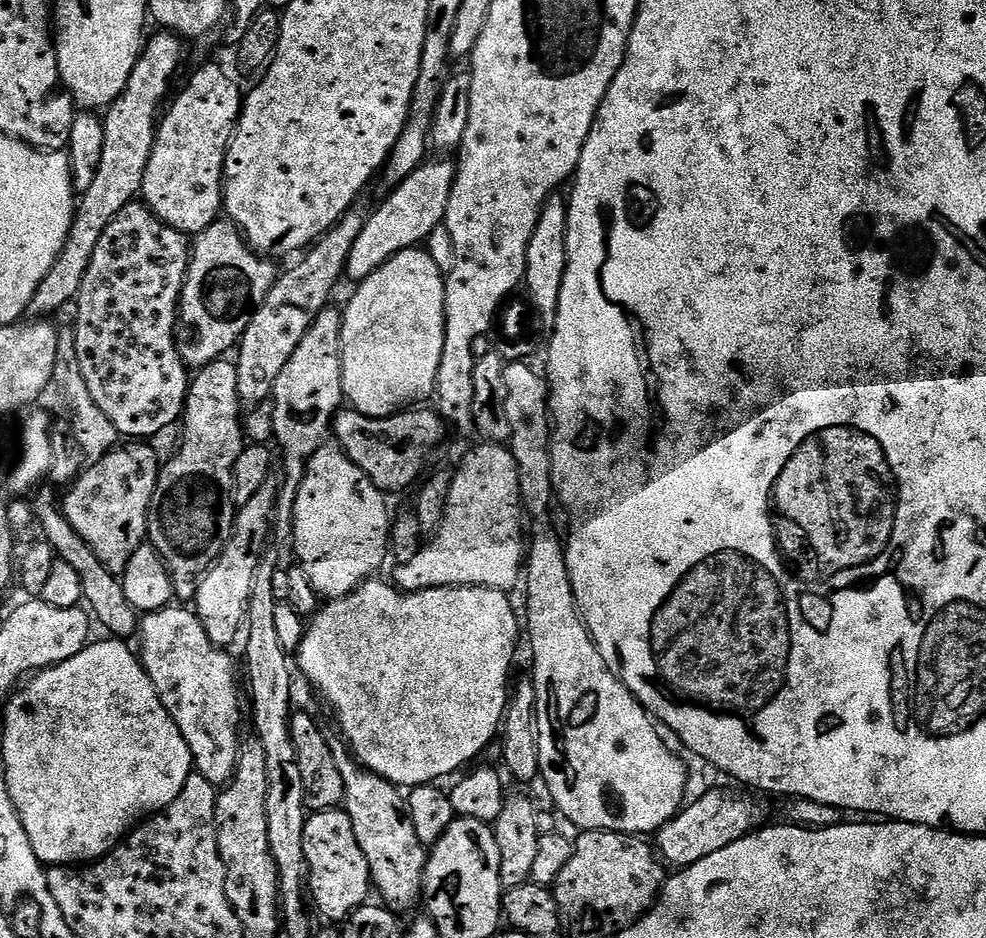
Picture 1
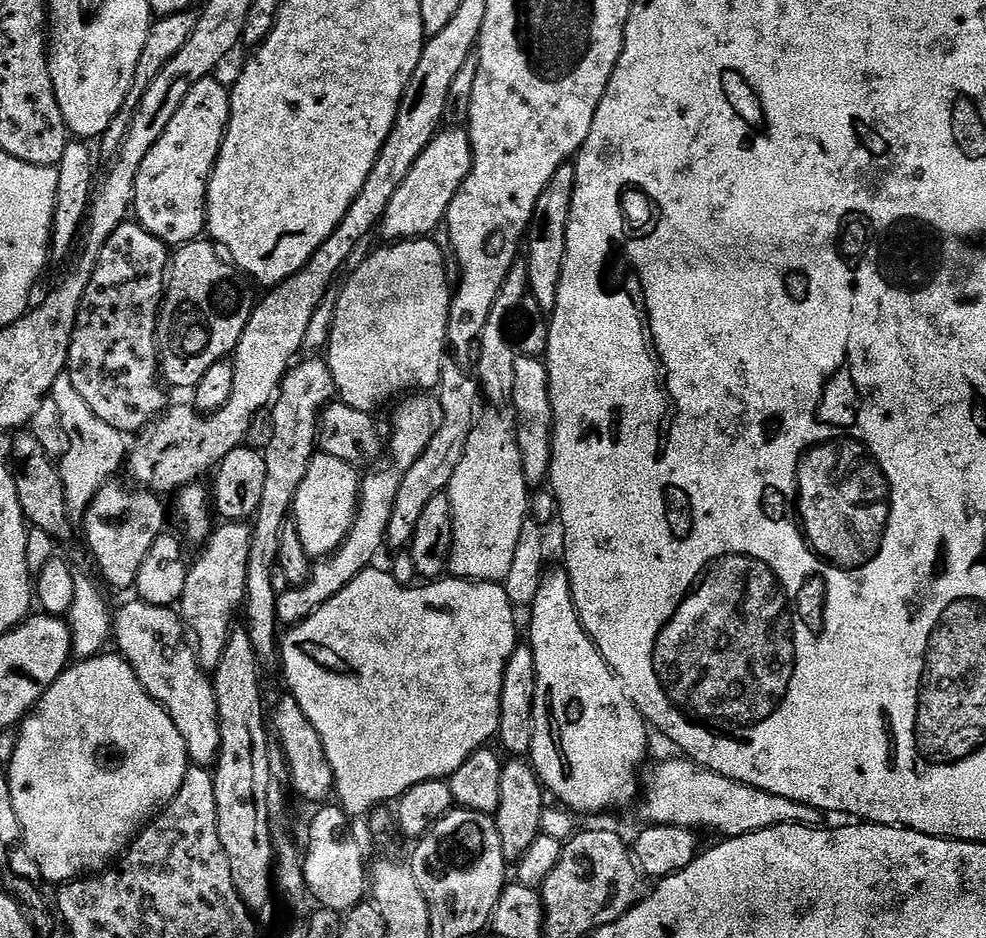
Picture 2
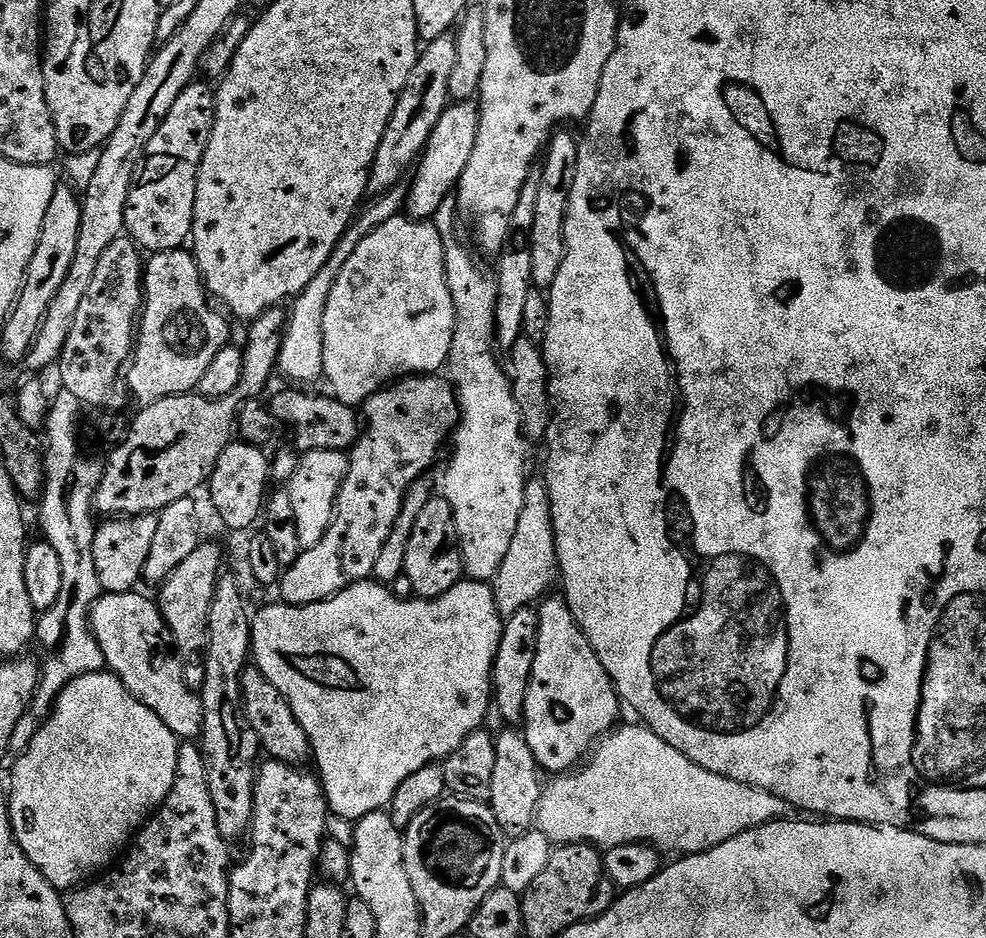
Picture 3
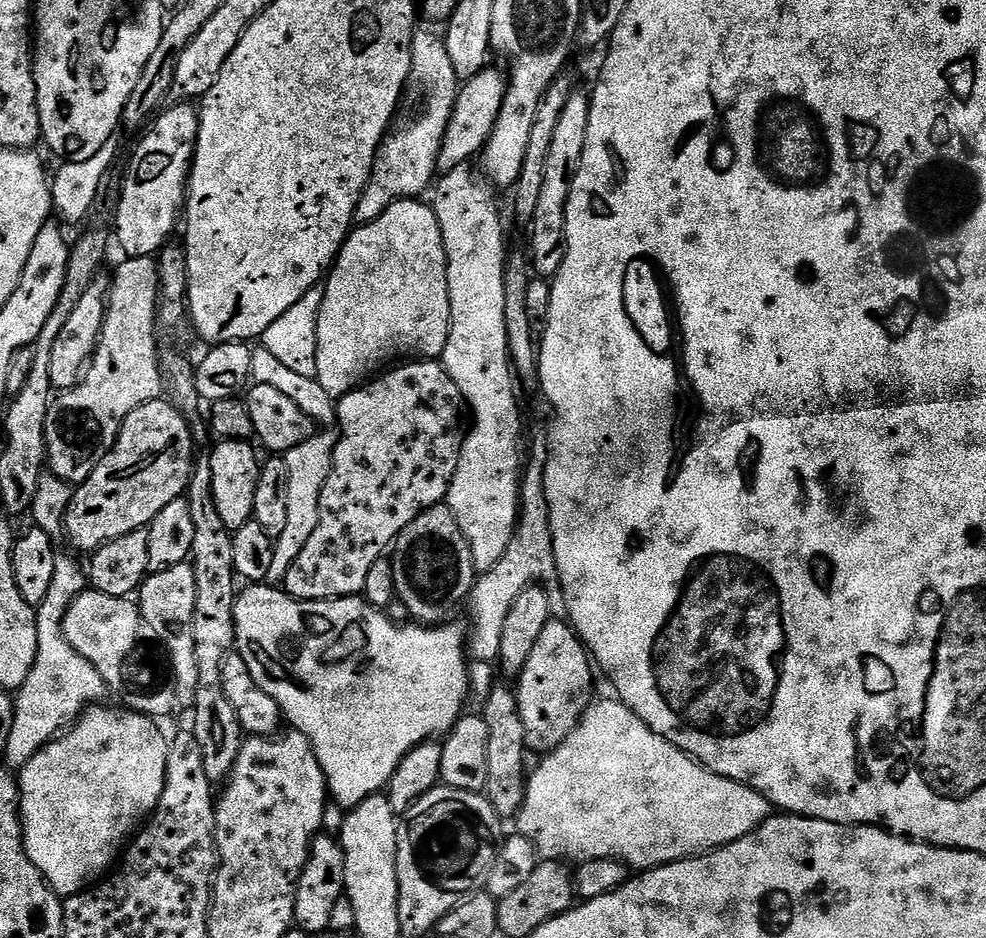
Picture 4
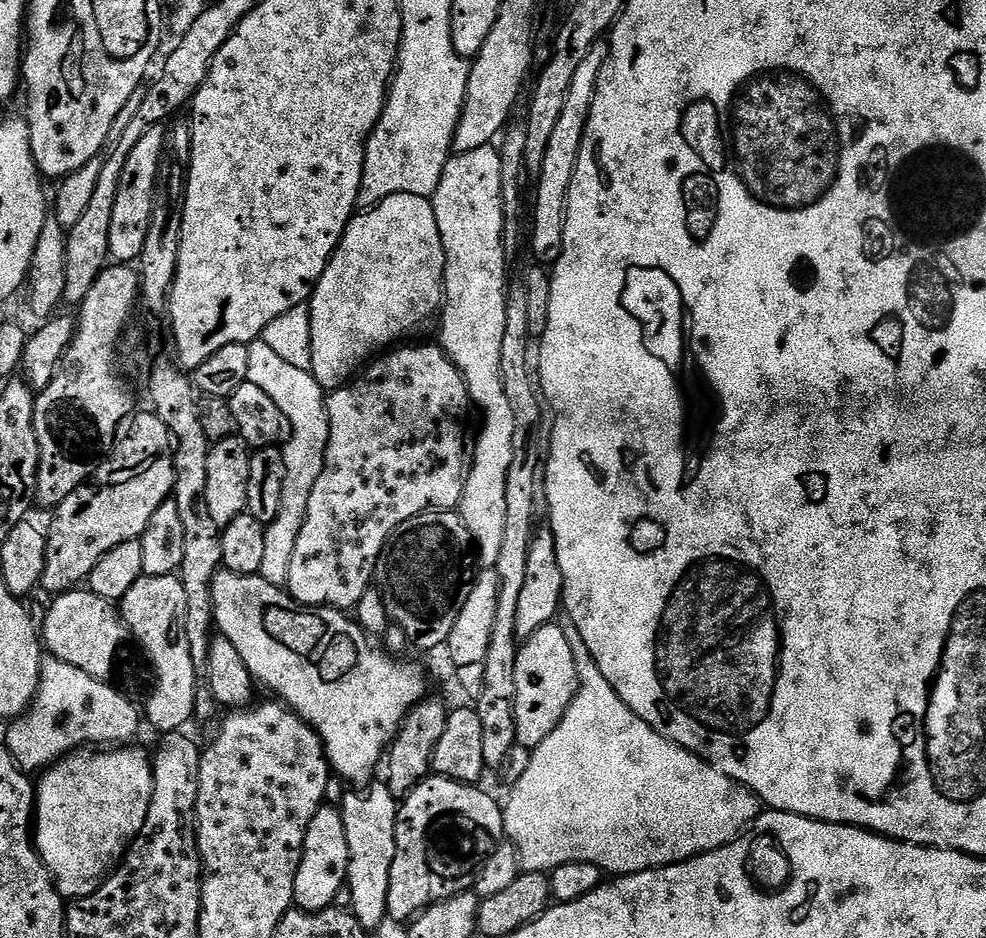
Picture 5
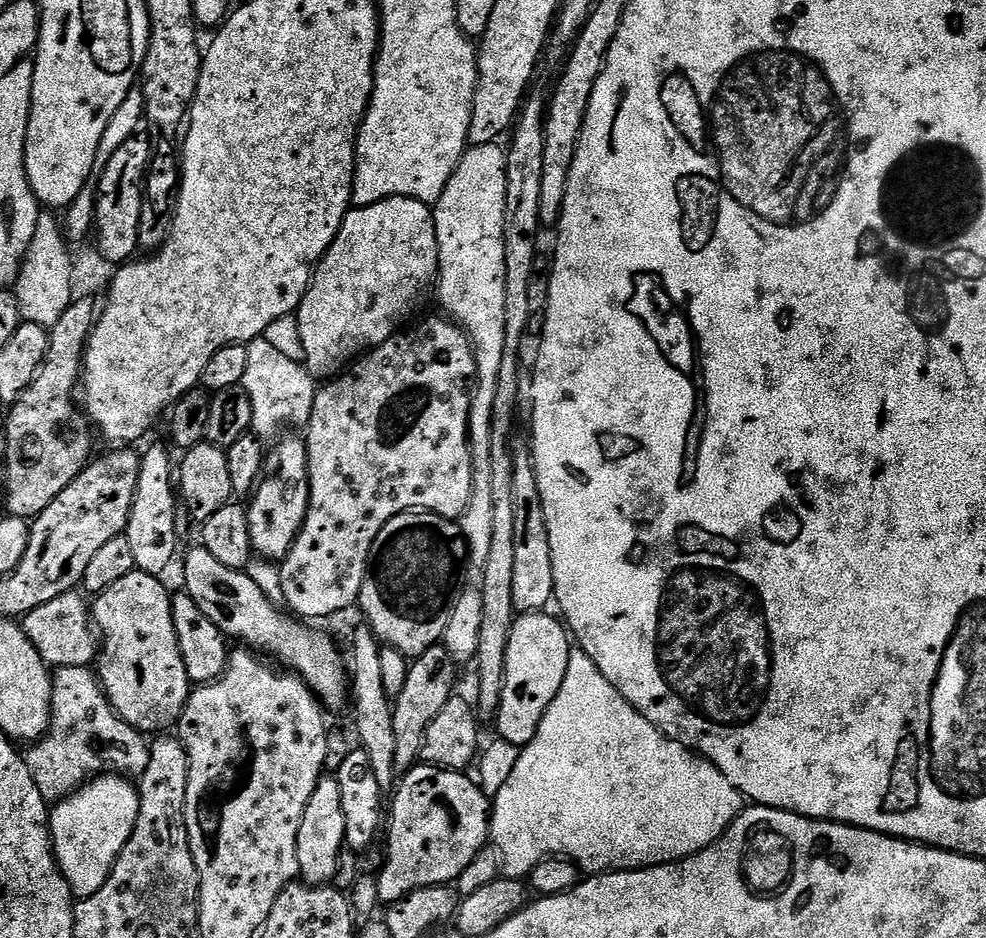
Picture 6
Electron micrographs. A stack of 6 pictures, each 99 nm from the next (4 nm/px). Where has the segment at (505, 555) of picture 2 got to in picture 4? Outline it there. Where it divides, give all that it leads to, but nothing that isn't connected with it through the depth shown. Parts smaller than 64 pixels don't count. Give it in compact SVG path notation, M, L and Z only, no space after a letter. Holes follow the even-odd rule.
M463 164L443 173L435 181L436 200L431 201L438 222L442 226L442 242L448 259L448 289L450 290L450 334L444 353L438 358L446 374L454 378L461 401L472 411L472 429L467 429L464 445L458 458L458 470L446 497L449 510L458 522L458 530L470 542L477 573L486 573L497 566L510 546L521 514L522 428L520 430L520 404L516 401L517 377L512 358L508 355L506 334L506 286L504 285L504 228L500 225L500 212L496 209L493 189L487 179L472 166Z

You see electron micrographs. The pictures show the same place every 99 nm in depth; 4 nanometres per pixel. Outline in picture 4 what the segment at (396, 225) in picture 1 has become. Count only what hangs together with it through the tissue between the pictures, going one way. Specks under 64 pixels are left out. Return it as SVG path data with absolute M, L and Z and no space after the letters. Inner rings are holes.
M495 66L483 68L481 72L474 74L474 78L461 83L456 105L446 126L446 134L442 138L442 150L438 154L436 166L441 173L468 164L475 156L477 159L483 153L486 142L494 130L494 122L498 122L498 110L502 110L507 89L507 75L503 71L499 72Z

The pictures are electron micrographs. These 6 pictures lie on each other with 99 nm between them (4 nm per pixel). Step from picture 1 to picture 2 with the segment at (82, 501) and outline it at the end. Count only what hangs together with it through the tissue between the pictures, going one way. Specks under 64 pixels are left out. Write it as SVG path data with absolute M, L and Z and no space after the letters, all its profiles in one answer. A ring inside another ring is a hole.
M109 482L94 494L87 512L82 517L84 536L88 539L88 548L104 575L103 583L112 588L135 589L138 578L138 566L142 566L142 558L154 546L154 542L165 531L166 504L159 495L141 490L127 483Z

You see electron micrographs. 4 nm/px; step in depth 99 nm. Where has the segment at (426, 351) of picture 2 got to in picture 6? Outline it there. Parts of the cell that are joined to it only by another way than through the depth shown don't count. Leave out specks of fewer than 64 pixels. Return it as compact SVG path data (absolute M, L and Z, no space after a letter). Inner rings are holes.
M395 196L389 200L379 200L365 208L353 207L349 210L344 215L344 221L334 238L334 242L326 250L326 254L320 259L320 263L317 264L316 271L312 274L310 286L302 298L300 307L294 313L296 321L298 322L298 334L302 336L302 350L304 351L302 363L308 369L308 373L310 373L312 379L317 382L331 381L333 378L341 375L353 361L363 356L365 352L370 352L373 348L382 346L382 342L386 342L390 337L397 335L401 331L402 326L409 323L407 320L419 310L420 303L428 296L428 291L431 288L433 291L439 275L440 247L438 246L438 234L434 226L434 218L432 217L432 208L429 205L418 202L414 198Z

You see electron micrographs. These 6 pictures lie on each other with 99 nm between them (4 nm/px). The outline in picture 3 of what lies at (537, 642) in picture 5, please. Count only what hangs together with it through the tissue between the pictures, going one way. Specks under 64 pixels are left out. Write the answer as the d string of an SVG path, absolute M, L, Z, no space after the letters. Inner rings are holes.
M562 598L550 599L545 599L538 608L538 654L534 654L522 731L540 766L549 774L563 774L573 771L589 755L593 745L617 727L622 701L602 662L598 662L598 654L594 654L574 614L570 614L570 606Z

